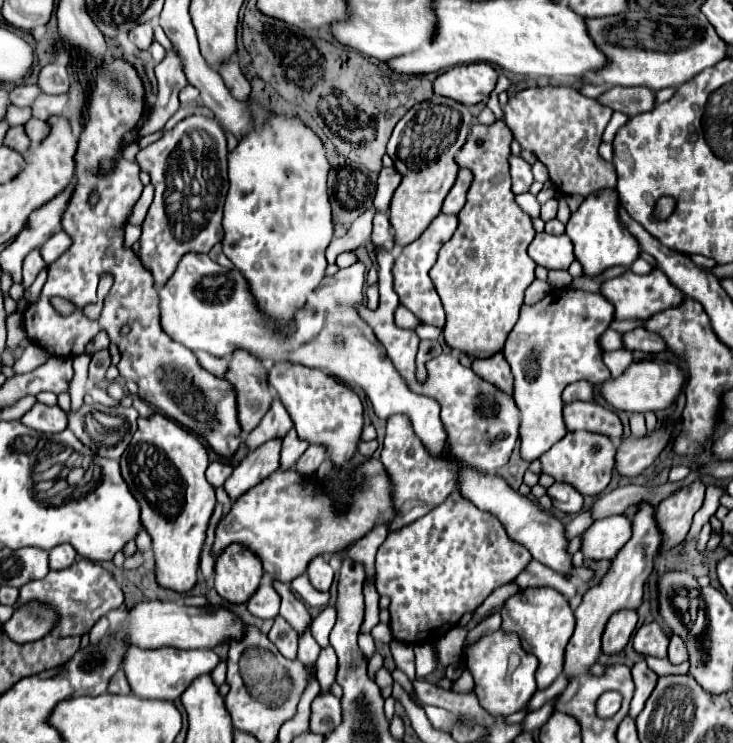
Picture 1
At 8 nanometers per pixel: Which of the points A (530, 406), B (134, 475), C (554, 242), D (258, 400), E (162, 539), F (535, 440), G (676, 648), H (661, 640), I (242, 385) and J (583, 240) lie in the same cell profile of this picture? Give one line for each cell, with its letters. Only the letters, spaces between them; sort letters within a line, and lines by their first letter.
A F
B E
C
D I
G
H
J

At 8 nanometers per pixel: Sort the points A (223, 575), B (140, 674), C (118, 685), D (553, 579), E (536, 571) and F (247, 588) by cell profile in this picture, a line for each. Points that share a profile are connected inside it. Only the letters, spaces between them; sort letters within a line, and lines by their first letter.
A F
B
C
D E

